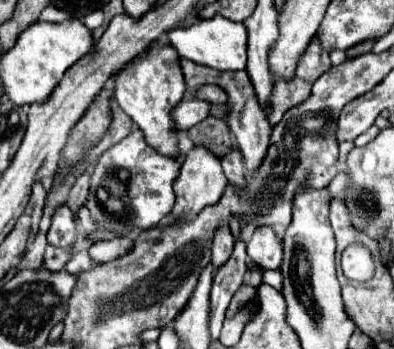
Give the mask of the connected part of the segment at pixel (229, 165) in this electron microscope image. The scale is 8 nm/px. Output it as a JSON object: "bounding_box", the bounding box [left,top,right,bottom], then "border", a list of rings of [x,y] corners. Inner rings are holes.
{"bounding_box":[220,149,246,191],"border":[[[234,149],[228,155],[220,157],[220,163],[222,163],[222,169],[224,169],[224,175],[226,175],[228,183],[238,187],[238,191],[242,191],[242,183],[246,183],[246,177],[244,177],[246,167],[244,167],[240,151]]]}

